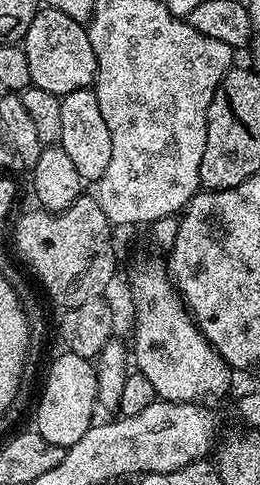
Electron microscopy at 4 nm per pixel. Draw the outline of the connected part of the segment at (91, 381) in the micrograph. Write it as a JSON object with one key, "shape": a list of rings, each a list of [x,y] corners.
{"shape":[[[62,352],[62,355],[51,364],[46,370],[46,379],[42,382],[42,395],[37,395],[38,411],[34,414],[34,422],[36,425],[36,433],[44,436],[44,440],[48,440],[48,444],[56,444],[57,446],[70,447],[76,444],[76,440],[80,440],[80,436],[84,436],[84,432],[88,432],[90,426],[95,425],[94,409],[99,409],[98,401],[98,372],[95,363],[84,356],[76,356],[69,352]]]}

